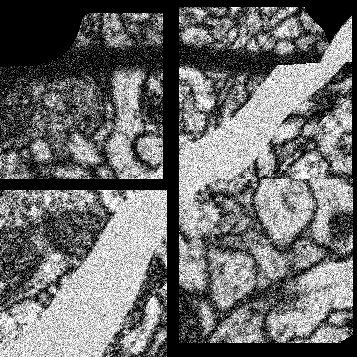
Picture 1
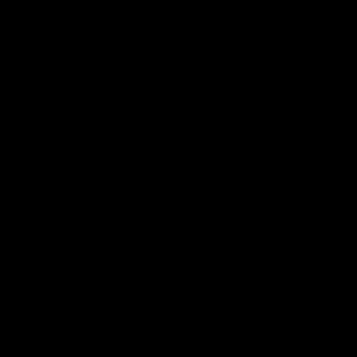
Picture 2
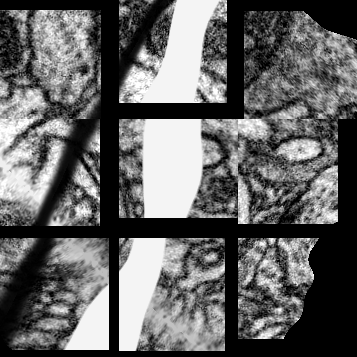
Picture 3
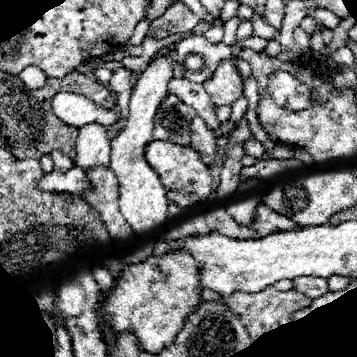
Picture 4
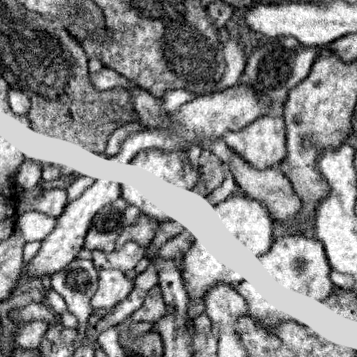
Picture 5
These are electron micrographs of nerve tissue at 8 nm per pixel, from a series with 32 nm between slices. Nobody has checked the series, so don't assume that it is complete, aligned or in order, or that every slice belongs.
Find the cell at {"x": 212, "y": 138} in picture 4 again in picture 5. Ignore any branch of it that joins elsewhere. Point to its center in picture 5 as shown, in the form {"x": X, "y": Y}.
{"x": 144, "y": 230}

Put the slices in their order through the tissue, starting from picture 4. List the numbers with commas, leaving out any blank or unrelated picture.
4, 3, 1, 5

